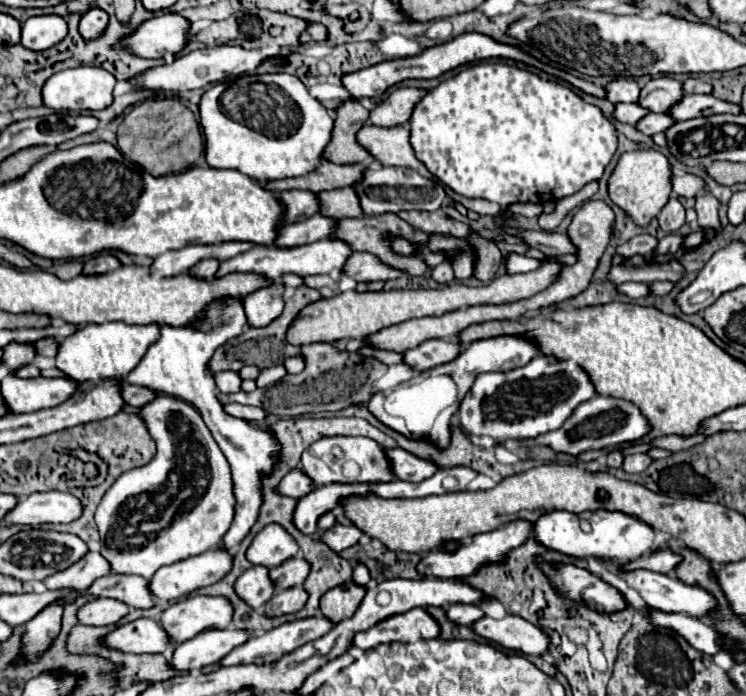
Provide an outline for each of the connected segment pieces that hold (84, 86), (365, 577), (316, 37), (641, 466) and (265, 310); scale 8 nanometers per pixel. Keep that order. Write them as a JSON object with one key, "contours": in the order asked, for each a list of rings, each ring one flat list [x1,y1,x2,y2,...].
{"contours":[[[78,66,78,68,62,70,62,72,56,72,54,76,50,76,50,80,44,84,44,88,42,88,44,106,48,106,52,110,72,110,72,112,104,110,114,100,114,96,112,96,114,84,116,84,116,78,110,72,106,72,104,68]],[[356,562,356,564,354,564,354,582,356,582,356,584,366,586,366,584,368,584,368,580,370,580,370,572,368,572,366,564]],[[311,23,308,25,307,29,304,31,304,34,300,36,301,43,307,43,310,41,324,41,328,35,327,29,324,25,320,23]],[[628,454,624,458,624,470,626,472,644,472,654,460,648,454]],[[274,282,274,288,262,288,262,292,254,292,254,296,246,296,246,318,252,328,264,328,270,322,274,322,282,310,284,310,284,300,282,300,284,286]]]}

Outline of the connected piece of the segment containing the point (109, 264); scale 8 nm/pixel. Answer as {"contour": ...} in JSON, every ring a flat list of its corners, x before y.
{"contour":[[96,254,84,262,84,274,104,274,110,270,116,270,120,266,120,260,114,254]]}

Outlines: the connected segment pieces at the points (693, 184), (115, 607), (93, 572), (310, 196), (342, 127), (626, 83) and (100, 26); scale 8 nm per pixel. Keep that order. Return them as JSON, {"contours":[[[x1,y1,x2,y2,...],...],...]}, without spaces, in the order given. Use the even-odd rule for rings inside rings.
{"contours":[[[694,174,672,176,672,190,682,198,696,198,700,192,706,190,706,182]],[[96,598,78,612,78,620,80,624,88,624,88,626,106,626,106,624,118,624,128,612,130,606,120,600]],[[88,552,78,564,72,564,66,568,66,572,56,572,54,576,48,576,44,580,44,586,48,590,60,590,60,588,74,588,74,590,86,590,90,584,110,574,110,564,102,558,100,552]],[[286,190,280,192,278,196,282,196,282,204,286,204,286,222,298,222,298,220,306,220,310,216,314,216,316,212,320,212,322,204,316,192,310,190]],[[348,100,338,108,334,136,326,146,326,160,334,164,370,164,374,156,356,140,358,130,368,122,370,110,358,100]],[[618,78,606,86,608,90,608,100,618,104,618,102,638,102,640,98,640,82,632,78]],[[92,8,80,20,80,36,84,40,96,40,98,36,104,34,106,26,108,26,108,14,98,8]]]}

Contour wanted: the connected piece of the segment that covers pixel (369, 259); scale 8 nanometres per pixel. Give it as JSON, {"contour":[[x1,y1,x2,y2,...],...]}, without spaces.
{"contour":[[354,252,350,260,344,264,344,274,354,278,356,282,372,282,372,280,394,280,400,278,404,272,384,264,378,256,368,252]]}

